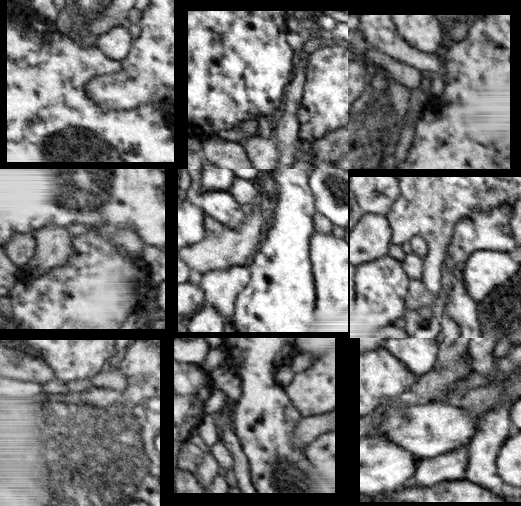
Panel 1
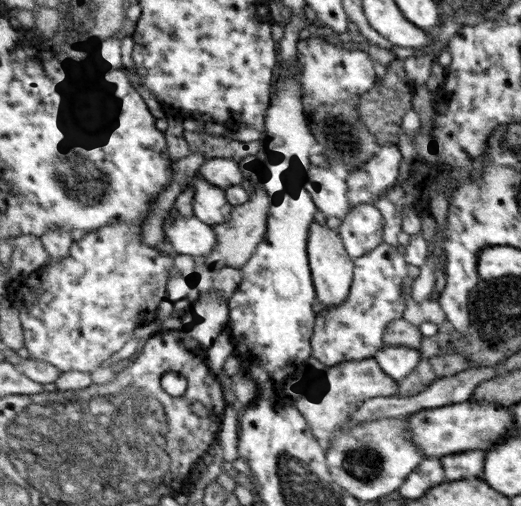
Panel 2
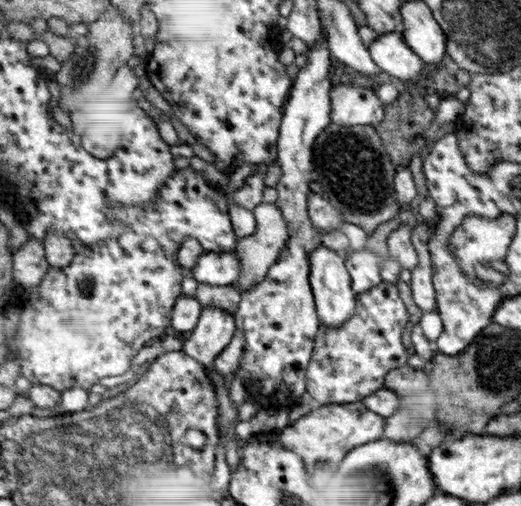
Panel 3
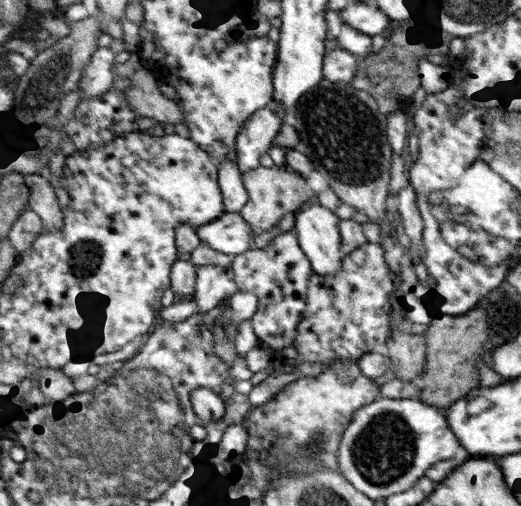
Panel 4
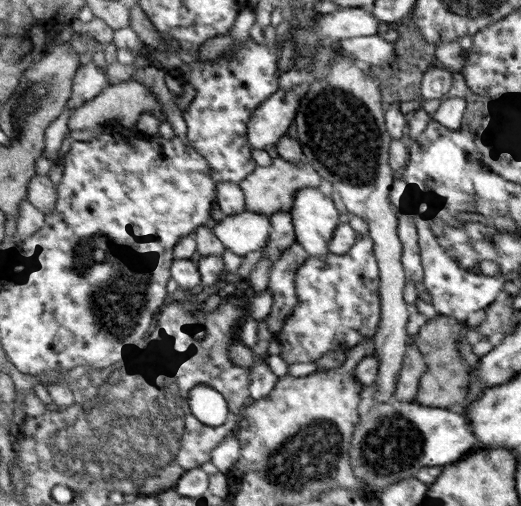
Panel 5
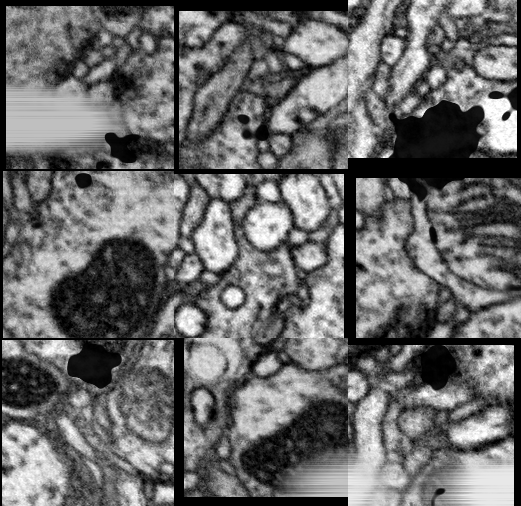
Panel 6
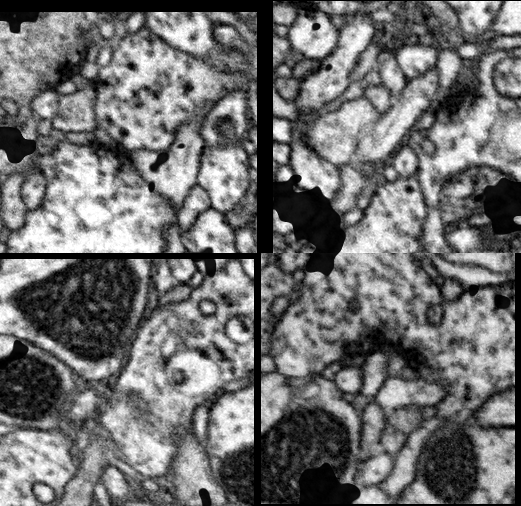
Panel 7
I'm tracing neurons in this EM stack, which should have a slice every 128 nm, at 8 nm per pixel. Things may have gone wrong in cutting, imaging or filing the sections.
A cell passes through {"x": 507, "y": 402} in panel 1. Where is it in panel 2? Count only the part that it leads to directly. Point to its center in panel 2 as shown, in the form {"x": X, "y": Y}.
{"x": 470, "y": 464}

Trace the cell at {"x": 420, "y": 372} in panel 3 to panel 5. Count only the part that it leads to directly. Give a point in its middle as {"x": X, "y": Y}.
{"x": 408, "y": 383}

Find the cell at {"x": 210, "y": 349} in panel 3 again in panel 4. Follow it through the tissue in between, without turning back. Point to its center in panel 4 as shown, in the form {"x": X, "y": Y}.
{"x": 214, "y": 284}

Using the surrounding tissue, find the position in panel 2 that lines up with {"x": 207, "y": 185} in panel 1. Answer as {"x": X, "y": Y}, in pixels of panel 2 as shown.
{"x": 203, "y": 191}

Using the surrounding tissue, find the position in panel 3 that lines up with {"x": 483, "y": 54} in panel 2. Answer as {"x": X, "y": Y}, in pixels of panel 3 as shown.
{"x": 498, "y": 98}

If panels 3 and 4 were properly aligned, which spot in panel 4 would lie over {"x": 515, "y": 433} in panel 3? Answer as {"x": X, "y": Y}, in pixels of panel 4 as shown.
{"x": 517, "y": 388}

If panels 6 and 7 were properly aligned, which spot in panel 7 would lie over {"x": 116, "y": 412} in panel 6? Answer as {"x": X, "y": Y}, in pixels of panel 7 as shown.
{"x": 108, "y": 416}

